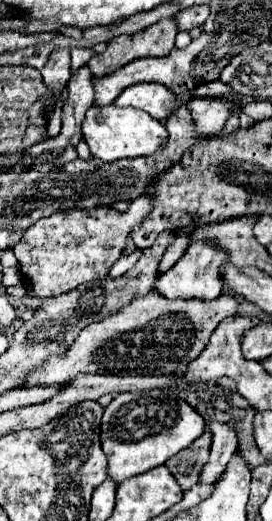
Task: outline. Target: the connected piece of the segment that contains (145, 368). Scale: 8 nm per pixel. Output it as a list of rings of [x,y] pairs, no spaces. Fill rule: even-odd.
[[[155,289],[147,295],[133,299],[119,313],[89,323],[73,345],[59,355],[51,355],[31,371],[17,389],[23,387],[51,387],[55,383],[73,379],[77,373],[101,373],[101,375],[163,375],[179,373],[203,347],[209,343],[211,333],[225,317],[237,315],[239,301],[231,295],[219,295],[219,299],[163,299]]]

